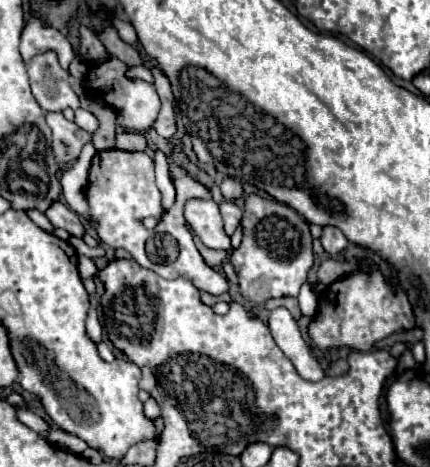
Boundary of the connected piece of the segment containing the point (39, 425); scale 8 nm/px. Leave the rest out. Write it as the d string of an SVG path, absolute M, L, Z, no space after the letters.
M18 408L18 418L22 424L26 424L28 428L32 428L34 432L38 432L38 436L42 436L44 440L48 440L48 432L52 430L50 424L46 420L42 420L40 416L36 416L34 412L26 410L26 408Z

